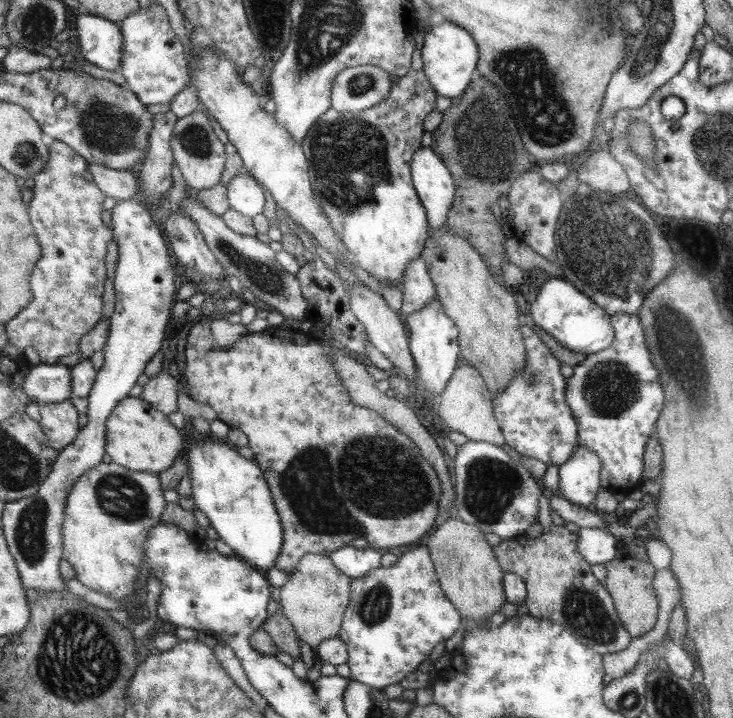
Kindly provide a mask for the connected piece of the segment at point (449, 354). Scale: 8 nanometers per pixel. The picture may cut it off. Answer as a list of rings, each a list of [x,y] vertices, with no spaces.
[[[438,296],[434,297],[428,307],[418,313],[409,314],[405,322],[410,328],[410,352],[420,374],[416,377],[416,388],[420,392],[428,392],[432,398],[439,398],[461,363],[460,331],[453,319],[445,313]]]

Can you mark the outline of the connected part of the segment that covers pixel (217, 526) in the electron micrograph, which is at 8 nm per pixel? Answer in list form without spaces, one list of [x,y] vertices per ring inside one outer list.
[[[203,435],[189,436],[191,442],[187,449],[187,460],[189,461],[189,475],[192,483],[191,498],[197,509],[207,515],[211,527],[218,533],[233,551],[235,556],[240,556],[246,563],[256,566],[258,570],[268,571],[275,566],[278,555],[280,555],[283,544],[283,527],[280,516],[272,499],[270,487],[262,469],[254,459],[247,459],[244,455],[232,450],[226,444],[214,442]]]

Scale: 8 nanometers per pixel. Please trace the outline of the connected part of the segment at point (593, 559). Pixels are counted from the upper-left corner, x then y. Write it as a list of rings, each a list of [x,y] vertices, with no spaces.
[[[580,529],[577,550],[590,564],[608,565],[614,561],[618,552],[618,540],[604,530],[599,529]]]

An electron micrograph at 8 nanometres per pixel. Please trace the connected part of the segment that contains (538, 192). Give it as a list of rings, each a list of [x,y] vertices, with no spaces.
[[[538,168],[538,170],[520,174],[514,180],[514,184],[510,186],[507,199],[510,202],[510,209],[514,211],[512,224],[514,236],[528,244],[541,257],[550,261],[556,260],[557,252],[554,236],[556,236],[558,218],[560,218],[560,212],[565,202],[556,184],[546,180]]]

